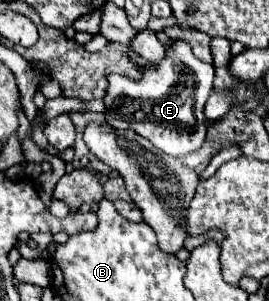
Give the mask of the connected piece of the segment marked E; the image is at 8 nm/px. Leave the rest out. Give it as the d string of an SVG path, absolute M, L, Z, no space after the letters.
M185 40L167 46L167 58L153 68L143 66L143 78L131 80L121 74L107 76L105 120L113 128L129 128L171 156L183 156L203 146L207 126L203 106L213 90L213 64L197 60Z

